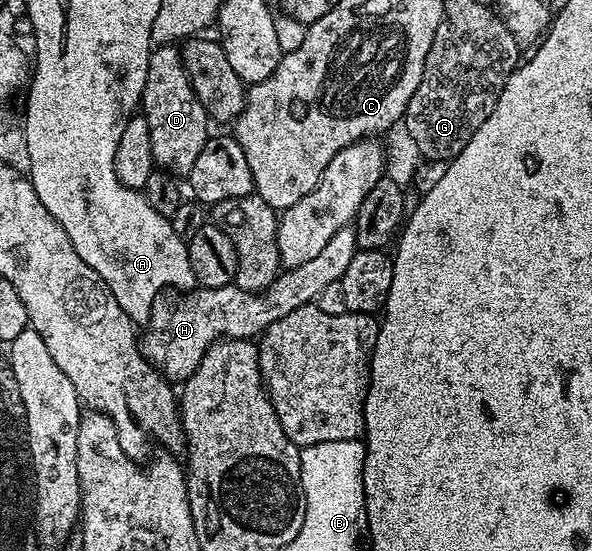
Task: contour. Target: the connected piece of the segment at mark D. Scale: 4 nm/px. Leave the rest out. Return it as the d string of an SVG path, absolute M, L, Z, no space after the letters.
M168 43L154 47L150 51L147 82L141 95L139 108L147 118L147 126L151 130L151 154L154 165L173 174L188 174L191 166L195 166L195 158L199 154L199 150L203 150L203 146L211 138L211 131L209 132L211 121L205 112L203 102L199 102L199 98L195 94L191 78L187 74L185 63L181 57L180 47Z

